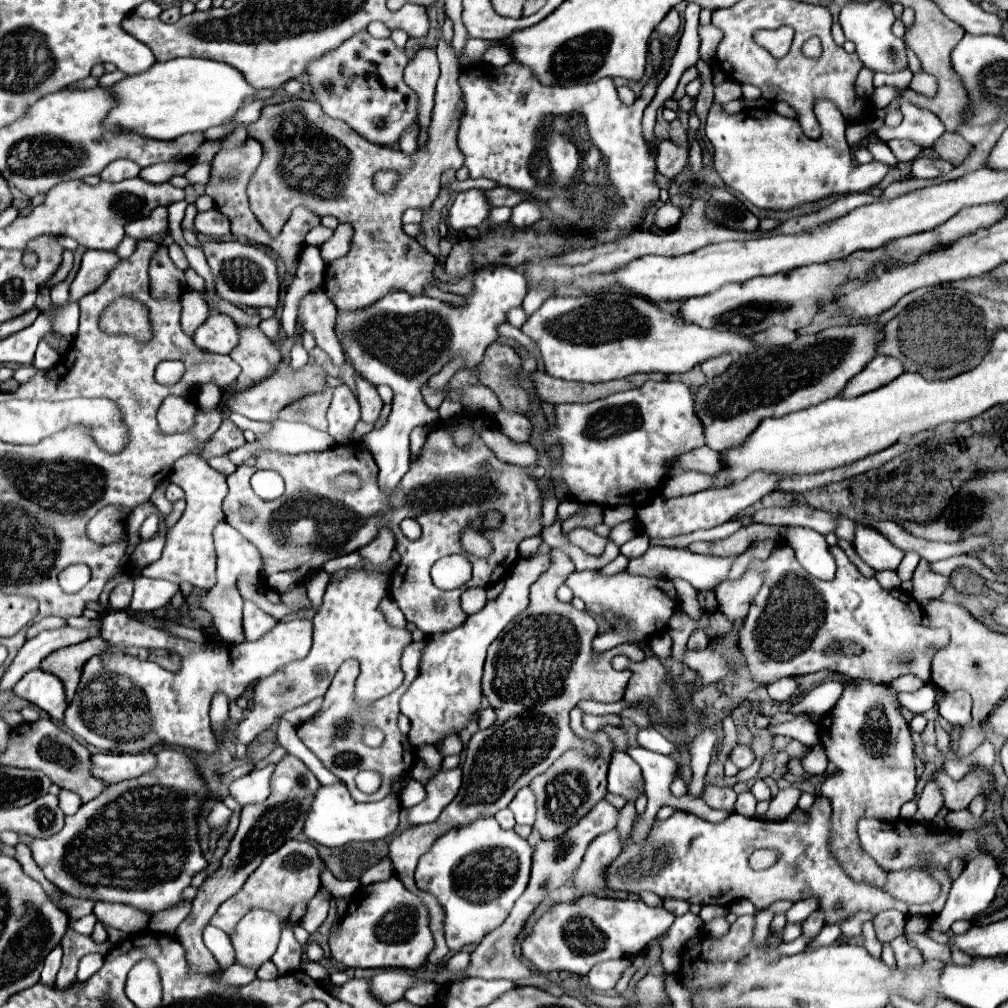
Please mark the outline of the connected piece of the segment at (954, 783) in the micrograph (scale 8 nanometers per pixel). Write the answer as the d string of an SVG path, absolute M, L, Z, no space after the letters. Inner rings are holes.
M943 768L935 770L933 772L933 782L939 784L939 790L943 792L943 802L945 802L945 808L951 812L951 810L965 810L971 800L977 796L977 794L983 794L985 798L989 798L995 790L995 776L991 774L991 770L985 770L985 768L971 768L969 774L965 774L965 778L961 780L953 780L947 776L947 772Z

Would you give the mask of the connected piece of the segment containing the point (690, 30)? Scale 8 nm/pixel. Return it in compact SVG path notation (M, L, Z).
M695 4L687 6L685 16L683 16L685 18L685 28L683 28L683 36L679 38L679 48L675 52L675 58L673 58L673 62L671 62L665 78L661 80L655 98L645 108L643 130L645 130L645 136L647 136L649 142L653 140L651 136L653 136L653 126L655 126L657 110L663 108L665 100L675 92L681 74L689 66L695 66L695 62L699 62L699 44L701 44L701 38L699 38L699 32L697 32L697 28L699 28L699 12L701 12L701 8L697 8Z

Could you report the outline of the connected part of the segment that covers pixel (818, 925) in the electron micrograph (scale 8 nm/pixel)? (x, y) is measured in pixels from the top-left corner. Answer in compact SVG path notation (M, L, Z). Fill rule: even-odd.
M821 909L814 911L803 923L802 934L816 936L824 926L824 912Z

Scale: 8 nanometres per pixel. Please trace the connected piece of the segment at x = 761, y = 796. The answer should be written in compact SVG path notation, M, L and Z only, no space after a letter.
M757 778L757 782L751 786L751 790L749 790L755 798L757 798L757 802L763 802L763 800L771 800L771 792L769 792L769 786L761 780L761 778Z

